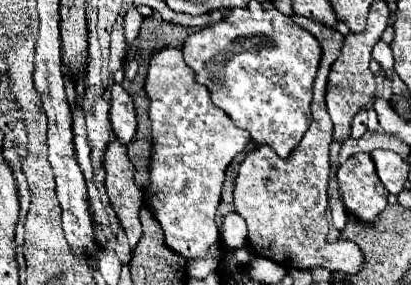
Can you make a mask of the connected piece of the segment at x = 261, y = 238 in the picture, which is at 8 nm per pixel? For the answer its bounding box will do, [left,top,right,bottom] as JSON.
[235,17,343,269]

